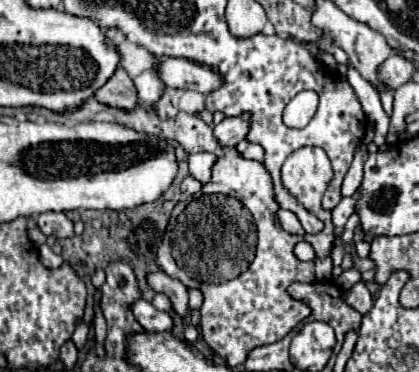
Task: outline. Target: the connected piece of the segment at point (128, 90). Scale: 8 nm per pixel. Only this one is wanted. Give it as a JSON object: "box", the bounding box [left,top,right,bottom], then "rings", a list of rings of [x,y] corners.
{"box":[94,66,138,110],"rings":[[[118,66],[114,70],[114,74],[108,78],[108,82],[104,86],[100,86],[94,92],[94,96],[102,104],[116,106],[116,108],[124,108],[124,110],[136,108],[136,102],[138,102],[136,88],[134,88],[130,76],[126,74],[126,70],[122,66]]]}

